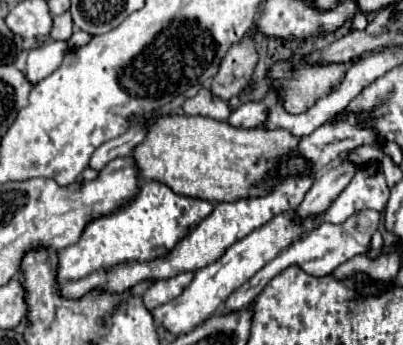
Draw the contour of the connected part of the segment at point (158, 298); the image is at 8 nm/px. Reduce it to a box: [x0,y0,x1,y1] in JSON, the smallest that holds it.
[144,271,192,309]

